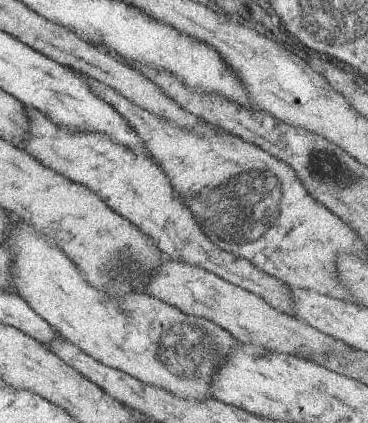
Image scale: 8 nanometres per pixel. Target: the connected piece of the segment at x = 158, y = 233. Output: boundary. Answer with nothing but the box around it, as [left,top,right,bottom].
[19,106,296,317]

